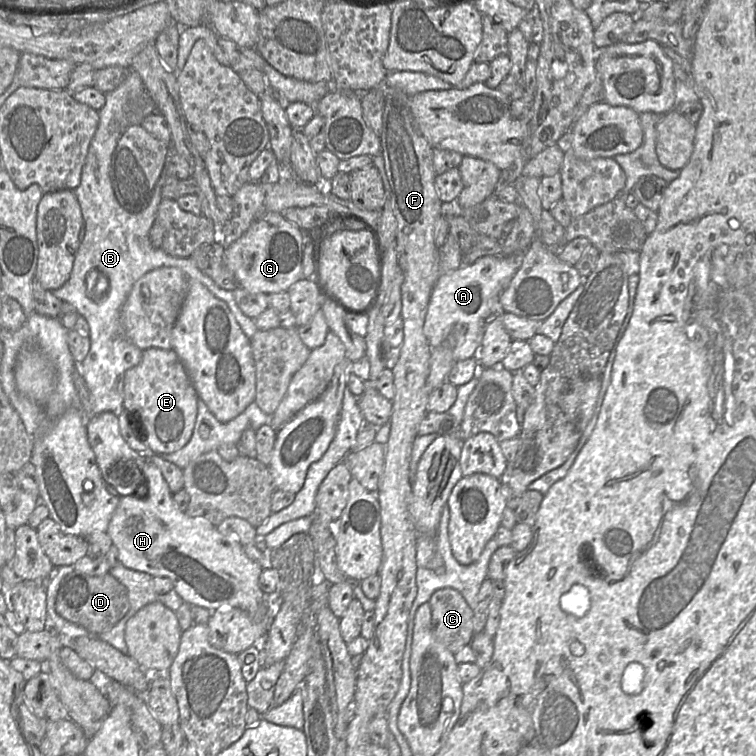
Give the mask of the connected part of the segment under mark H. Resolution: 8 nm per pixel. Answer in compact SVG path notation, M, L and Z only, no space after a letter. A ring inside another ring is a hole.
M151 451L140 452L146 455L146 459L138 459L136 462L133 462L134 465L138 467L141 473L144 476L145 482L147 484L147 493L143 496L121 496L119 499L118 506L114 511L111 520L107 528L107 535L110 537L112 544L118 549L118 557L120 563L126 568L145 572L153 577L167 577L173 583L173 589L178 593L178 595L183 599L184 602L191 604L192 606L200 606L206 608L210 611L214 611L219 608L239 608L246 611L247 613L256 613L260 607L268 607L269 602L281 602L278 599L278 596L267 596L261 589L259 584L259 577L262 572L262 568L250 560L244 550L243 545L235 536L227 536L218 531L217 527L211 525L210 523L204 522L200 519L195 519L188 516L184 511L180 510L173 500L173 494L171 493L167 482L165 481L160 469L150 461L150 456L154 453Z

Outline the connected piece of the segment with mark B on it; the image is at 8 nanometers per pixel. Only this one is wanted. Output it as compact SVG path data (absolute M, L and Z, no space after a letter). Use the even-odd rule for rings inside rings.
M130 70L124 81L116 89L104 93L105 104L98 110L99 124L88 148L88 153L81 172L80 184L73 190L80 205L83 218L83 224L80 230L79 248L68 281L65 282L62 287L51 291L51 293L61 301L73 305L78 315L83 316L89 325L88 337L90 339L90 350L82 362L76 362L76 371L84 379L89 389L91 413L93 414L113 412L118 416L120 411L126 410L123 407L124 374L128 369L136 366L141 361L143 351L123 336L120 327L120 313L134 283L145 273L160 267L179 268L188 277L188 280L199 281L216 298L223 300L228 305L237 323L249 339L258 331L254 319L243 314L237 306L233 292L218 287L211 278L198 269L191 257L174 257L164 252L160 247L154 247L152 245L149 232L155 222L158 206L163 200L161 189L166 183L166 173L162 172L148 206L141 212L131 213L125 210L119 204L114 194L109 177L109 168L112 152L117 145L117 141L129 127L125 116L125 106L131 99L137 97L144 91L146 90L142 79L135 71ZM90 276L94 276L95 278L92 283L96 280L97 282L95 282L93 289L88 290L87 280L91 280L89 279Z

